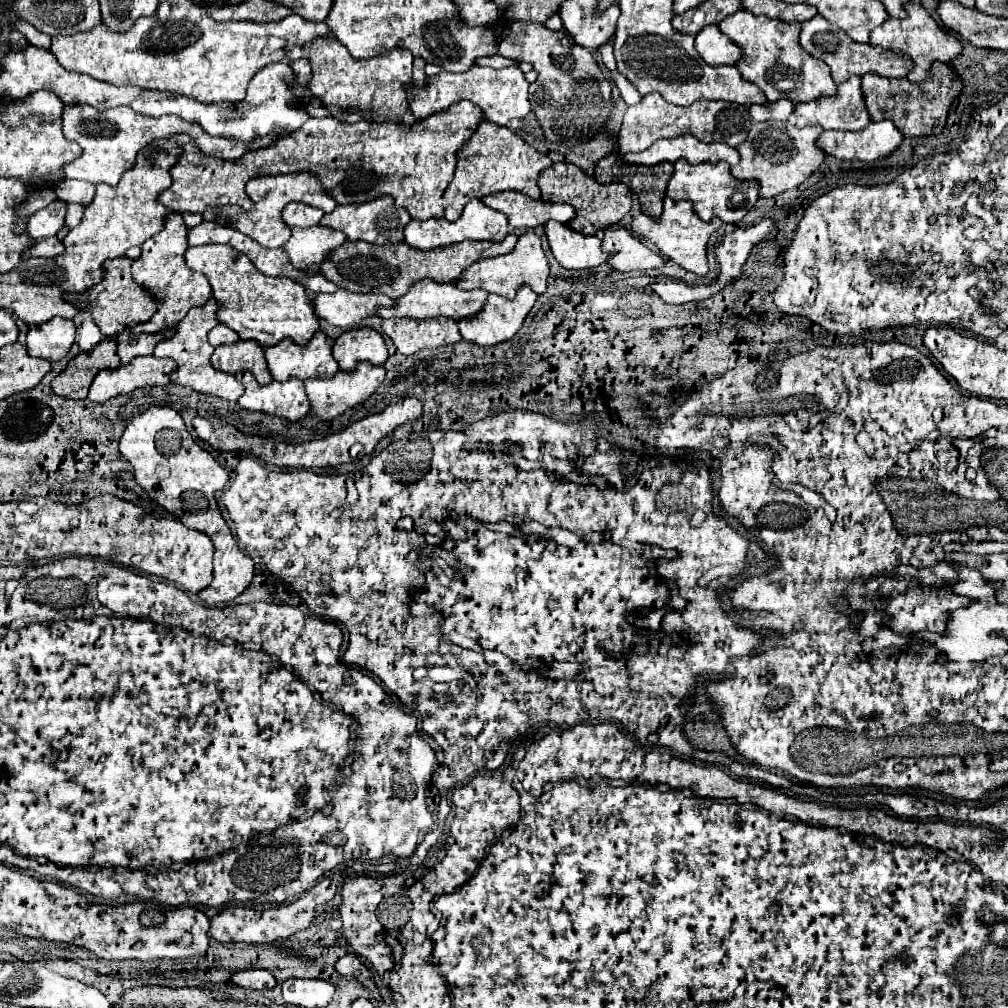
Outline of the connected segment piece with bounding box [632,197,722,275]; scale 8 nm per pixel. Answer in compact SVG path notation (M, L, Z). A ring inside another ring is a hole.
M664 199L664 213L660 219L654 217L646 217L646 215L638 215L632 221L632 231L644 239L648 239L650 243L654 243L660 253L664 257L668 257L670 261L678 263L680 267L684 267L686 271L692 271L696 275L706 275L708 273L708 257L706 257L706 245L710 235L722 227L722 221L718 221L718 217L710 223L704 223L692 209L690 201L672 201L672 199Z

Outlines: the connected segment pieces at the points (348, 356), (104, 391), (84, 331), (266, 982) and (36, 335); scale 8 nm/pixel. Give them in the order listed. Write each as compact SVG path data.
M370 327L344 331L336 339L332 353L340 369L346 373L354 371L362 361L368 361L372 365L384 365L388 359L388 351L382 335Z
M136 357L128 365L118 369L102 371L94 377L88 399L94 403L104 403L118 395L128 395L140 387L168 385L170 373L174 371L174 361L156 357Z
M86 317L84 323L82 323L82 327L80 327L80 335L78 335L80 351L90 351L90 349L94 349L100 341L102 341L102 333L100 333L98 325L94 325L92 317Z
M252 969L252 971L238 971L232 977L232 983L244 989L272 989L276 985L276 979L270 971Z
M52 317L44 325L30 327L26 341L28 355L48 361L60 361L74 345L74 333L74 321L62 317Z

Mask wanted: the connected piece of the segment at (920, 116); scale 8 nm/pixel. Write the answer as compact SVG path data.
M944 63L932 65L932 75L924 83L910 83L908 79L890 81L884 77L874 77L868 73L862 77L862 91L866 97L866 107L872 121L890 119L908 137L928 137L942 131L942 119L950 113L952 103L962 93L962 81L956 71Z

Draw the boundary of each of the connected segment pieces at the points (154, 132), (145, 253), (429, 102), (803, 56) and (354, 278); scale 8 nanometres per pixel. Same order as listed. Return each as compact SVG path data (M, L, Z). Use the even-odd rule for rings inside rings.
M66 105L64 107L64 133L68 135L68 131L74 133L74 141L78 141L78 145L82 147L82 155L68 163L64 167L64 175L68 179L80 179L86 183L106 183L106 185L118 185L122 173L126 169L132 169L134 161L136 161L136 153L150 141L154 139L170 139L176 133L186 133L190 135L190 139L200 147L200 151L204 155L214 155L214 157L222 157L222 159L238 159L242 157L244 151L242 145L234 147L230 145L230 141L222 141L218 137L206 137L206 133L202 133L202 129L198 129L198 125L190 125L186 121L182 121L180 117L174 115L162 115L162 117L148 117L148 115L138 115L126 107L114 107L108 111L98 111L90 105Z
M166 211L164 229L142 245L142 255L132 265L134 281L144 283L158 297L156 315L152 317L152 321L132 327L134 333L142 333L142 331L156 333L162 327L174 327L178 321L182 321L182 317L186 317L186 313L192 307L204 305L206 299L210 297L212 289L210 289L210 283L206 281L206 277L194 275L194 271L190 271L186 267L186 261L184 261L186 249L188 249L188 227L184 225L182 215L174 213L174 211Z
M478 67L468 69L466 73L446 73L430 77L426 87L412 87L414 97L410 97L410 109L418 119L426 119L434 113L446 111L452 103L458 101L472 101L478 105L486 119L496 125L508 125L512 119L524 119L530 113L530 99L528 99L528 81L524 73L518 67L506 67L506 69L490 69L490 67Z
M740 9L720 21L718 27L724 35L740 45L742 57L736 67L742 77L746 77L746 81L752 81L766 93L768 101L790 99L794 103L804 103L836 93L836 83L830 77L830 67L802 49L798 41L802 29L800 23L776 21L764 15L756 17L754 13Z
M508 233L504 241L490 243L490 241L462 241L458 245L450 247L438 247L430 251L420 251L410 247L408 243L398 245L370 245L366 241L346 241L330 257L322 263L320 273L338 283L342 289L348 289L352 293L382 293L392 299L398 299L408 293L410 285L414 285L420 279L432 279L438 283L452 283L456 281L462 271L466 271L472 263L486 259L486 257L498 257L506 255L514 249L518 237L514 233Z

